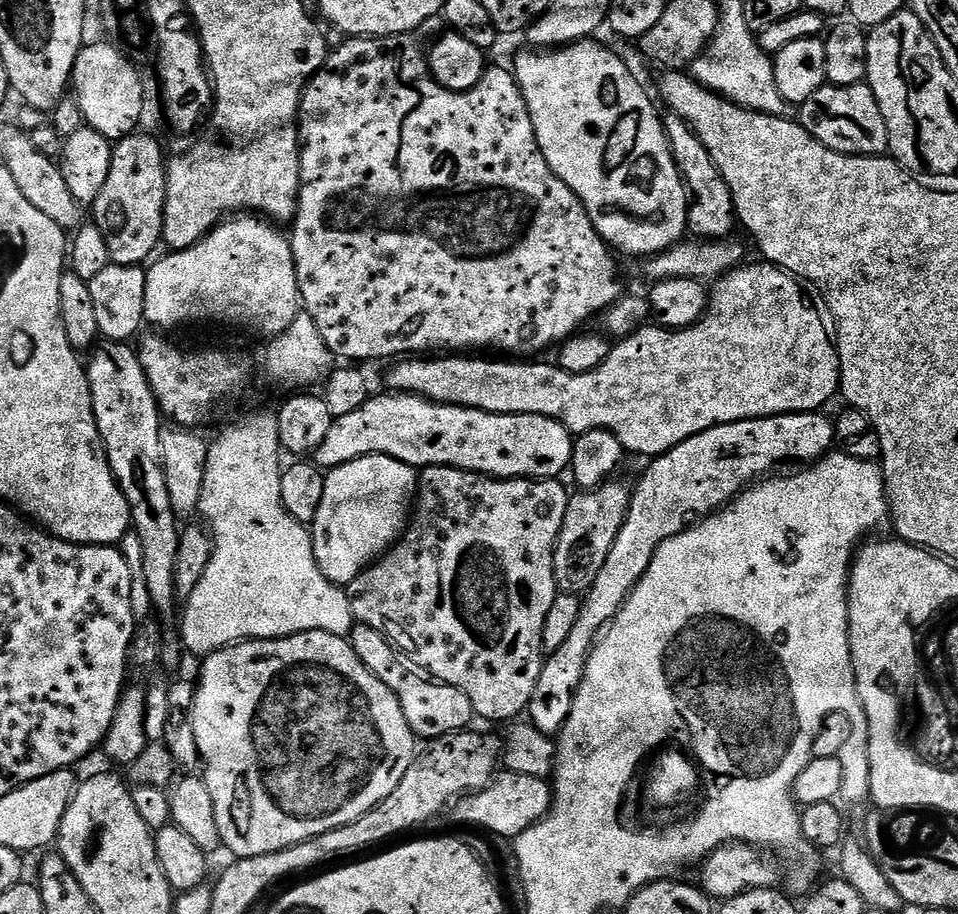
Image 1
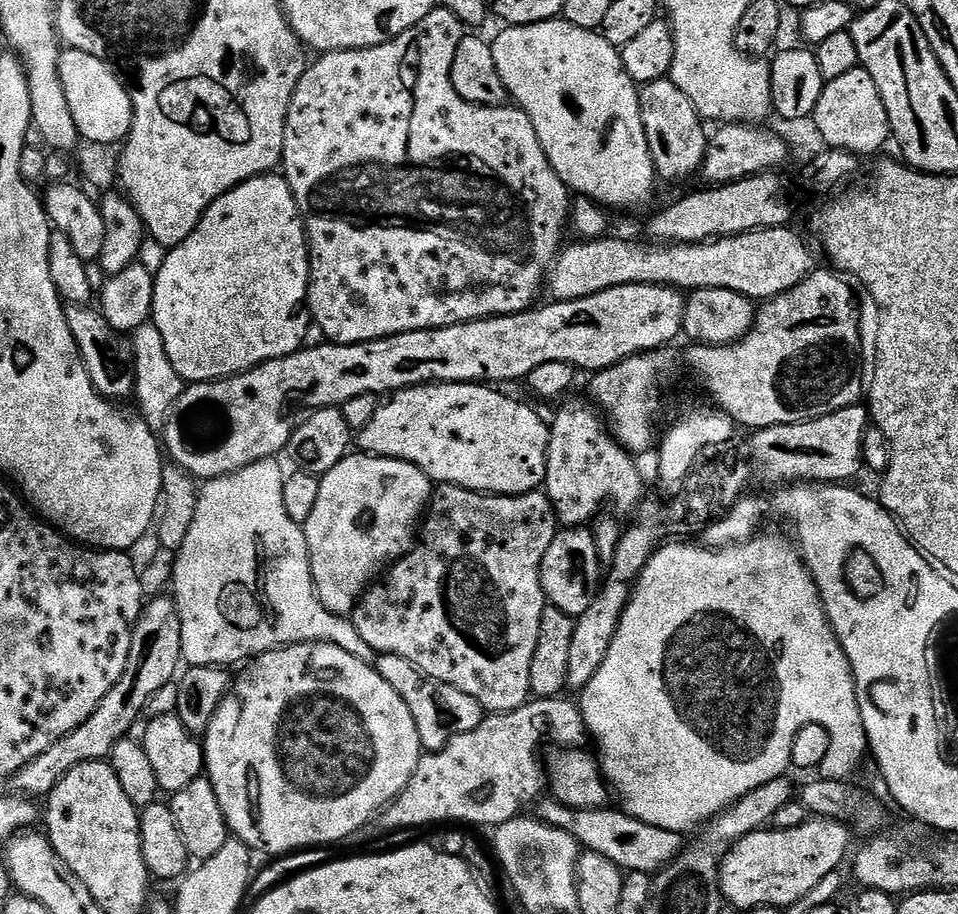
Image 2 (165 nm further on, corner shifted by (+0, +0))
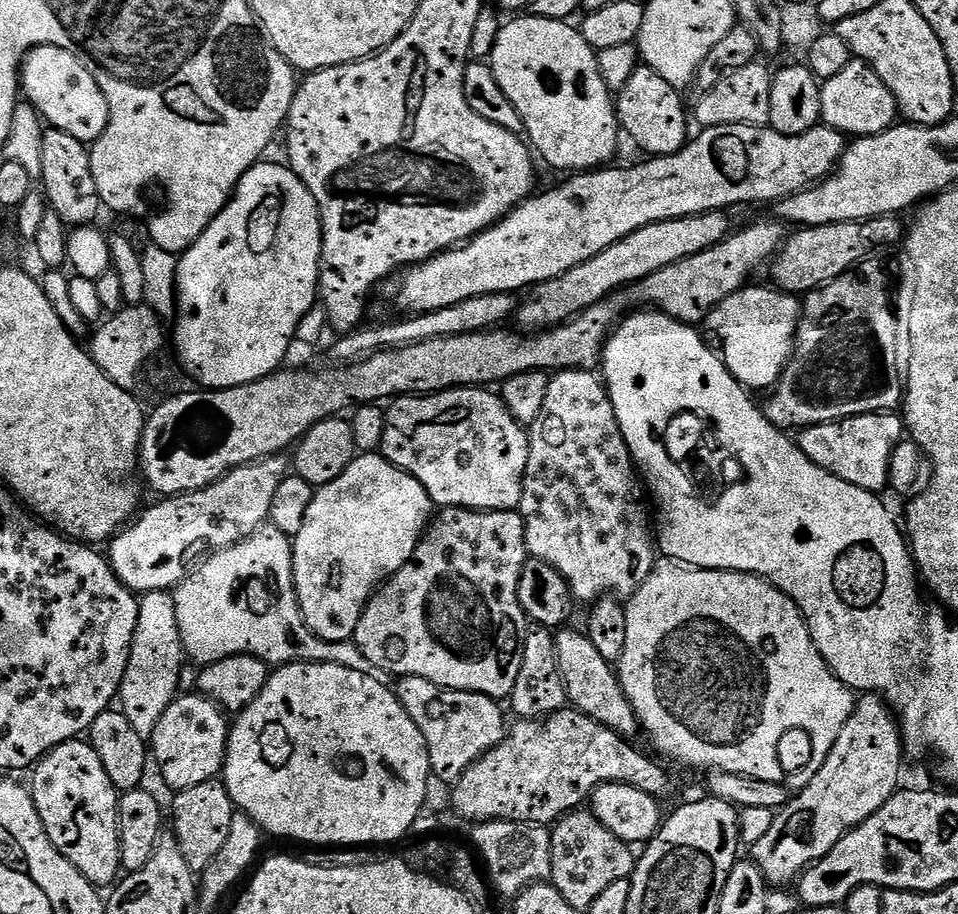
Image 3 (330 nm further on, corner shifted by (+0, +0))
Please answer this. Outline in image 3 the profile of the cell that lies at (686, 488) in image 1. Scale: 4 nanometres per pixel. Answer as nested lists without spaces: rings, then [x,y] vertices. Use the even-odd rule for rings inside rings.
[[[895,411],[871,412],[861,416],[848,416],[845,420],[831,420],[825,424],[812,424],[798,436],[798,447],[810,462],[822,470],[850,482],[867,492],[877,494],[887,489],[890,458],[894,448],[905,439],[903,415]]]

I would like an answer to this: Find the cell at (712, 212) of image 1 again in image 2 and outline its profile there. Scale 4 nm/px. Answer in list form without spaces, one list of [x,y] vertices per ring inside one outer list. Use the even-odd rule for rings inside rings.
[[[671,78],[655,80],[639,89],[642,130],[646,130],[646,142],[650,146],[650,158],[661,181],[684,180],[701,171],[708,149],[709,133],[704,132],[705,121],[694,110],[690,98],[674,86]]]

